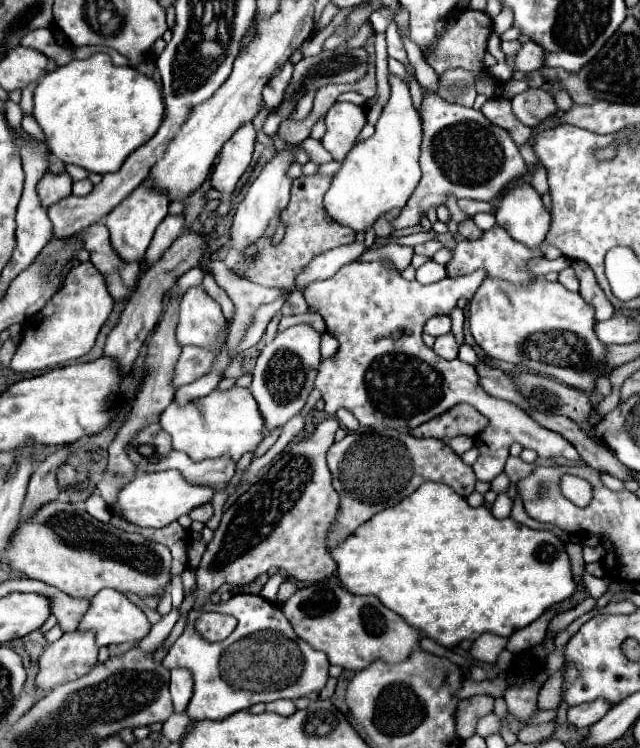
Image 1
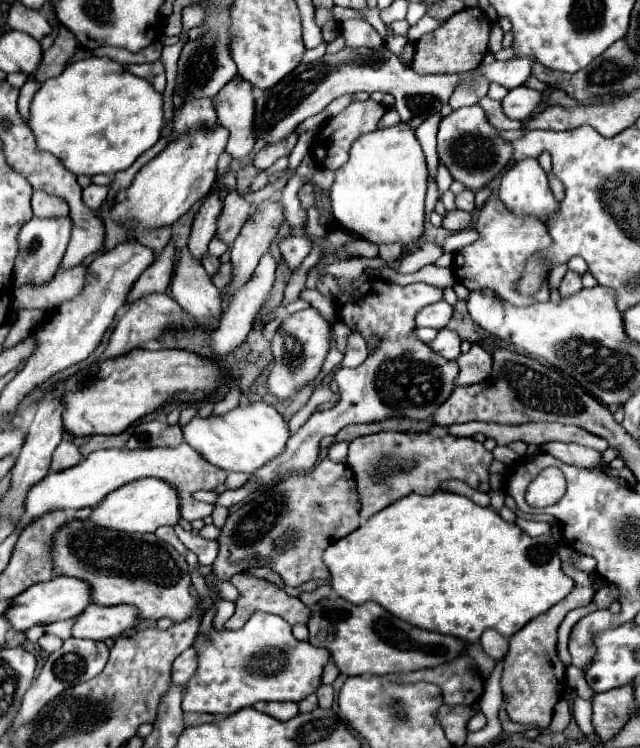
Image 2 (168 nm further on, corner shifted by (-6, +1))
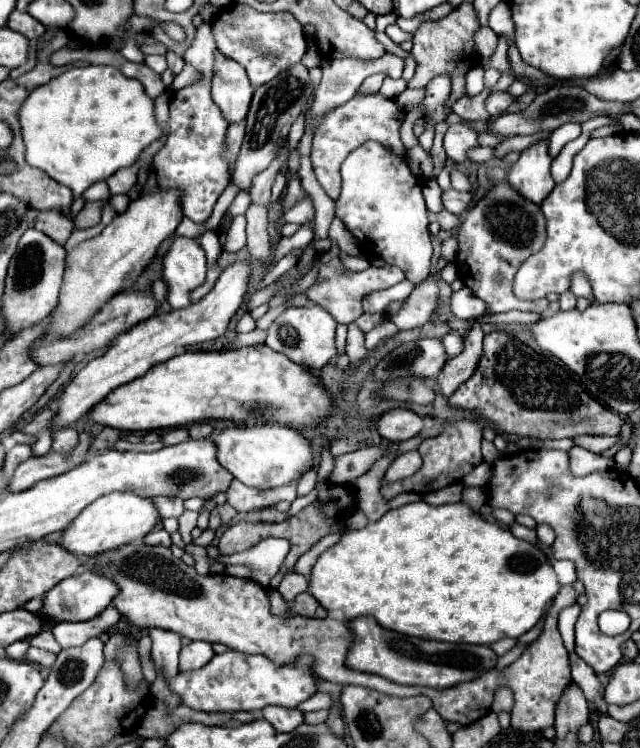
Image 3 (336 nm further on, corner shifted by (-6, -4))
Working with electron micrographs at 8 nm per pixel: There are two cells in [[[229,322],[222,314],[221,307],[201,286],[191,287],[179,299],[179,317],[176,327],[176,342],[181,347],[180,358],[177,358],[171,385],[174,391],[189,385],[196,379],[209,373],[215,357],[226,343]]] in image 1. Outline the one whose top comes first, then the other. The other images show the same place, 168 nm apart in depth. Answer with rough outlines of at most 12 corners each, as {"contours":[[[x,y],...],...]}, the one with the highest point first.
{"contours":[[[201,286],[179,299],[176,342],[220,352],[229,322]],[[181,347],[174,391],[209,373],[219,352]]]}

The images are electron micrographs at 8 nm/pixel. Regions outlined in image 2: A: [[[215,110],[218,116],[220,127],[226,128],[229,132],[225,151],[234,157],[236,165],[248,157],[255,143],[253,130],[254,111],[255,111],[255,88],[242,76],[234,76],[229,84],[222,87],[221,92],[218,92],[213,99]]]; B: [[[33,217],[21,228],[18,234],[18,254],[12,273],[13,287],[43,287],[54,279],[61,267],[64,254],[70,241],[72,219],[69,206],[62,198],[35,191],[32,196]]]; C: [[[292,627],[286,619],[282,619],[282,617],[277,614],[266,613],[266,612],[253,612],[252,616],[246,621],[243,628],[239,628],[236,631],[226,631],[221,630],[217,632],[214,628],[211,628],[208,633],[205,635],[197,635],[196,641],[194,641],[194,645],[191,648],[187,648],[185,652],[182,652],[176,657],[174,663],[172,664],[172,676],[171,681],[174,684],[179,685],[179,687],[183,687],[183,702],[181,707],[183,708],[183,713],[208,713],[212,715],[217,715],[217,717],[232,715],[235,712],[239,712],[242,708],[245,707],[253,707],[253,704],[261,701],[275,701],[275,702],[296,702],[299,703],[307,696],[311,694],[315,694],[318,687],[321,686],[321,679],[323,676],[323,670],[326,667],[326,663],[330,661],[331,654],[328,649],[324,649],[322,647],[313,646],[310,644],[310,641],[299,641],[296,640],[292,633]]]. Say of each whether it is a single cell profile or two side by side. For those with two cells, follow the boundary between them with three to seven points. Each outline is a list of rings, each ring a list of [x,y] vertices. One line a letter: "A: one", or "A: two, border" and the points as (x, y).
A: one
B: two, border (33, 217), (51, 218), (68, 217)
C: two, border (193, 646), (197, 653), (197, 667), (186, 682), (185, 687)

